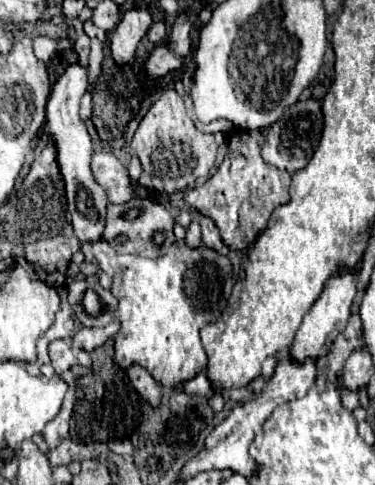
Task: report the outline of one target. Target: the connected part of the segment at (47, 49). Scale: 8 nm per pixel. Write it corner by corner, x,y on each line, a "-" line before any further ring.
36,37
34,39
34,53
44,63
56,53
56,49
58,49
58,41
52,37

